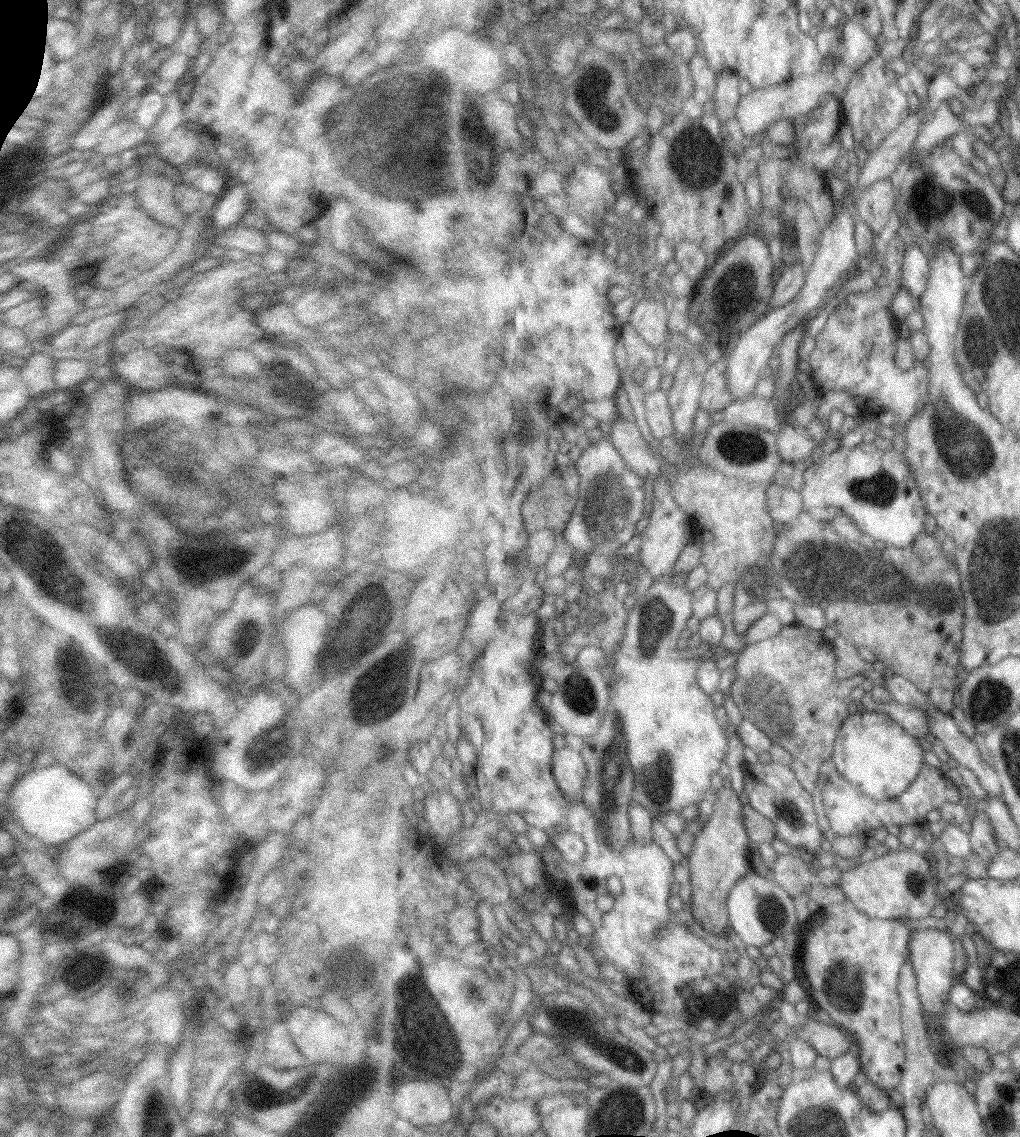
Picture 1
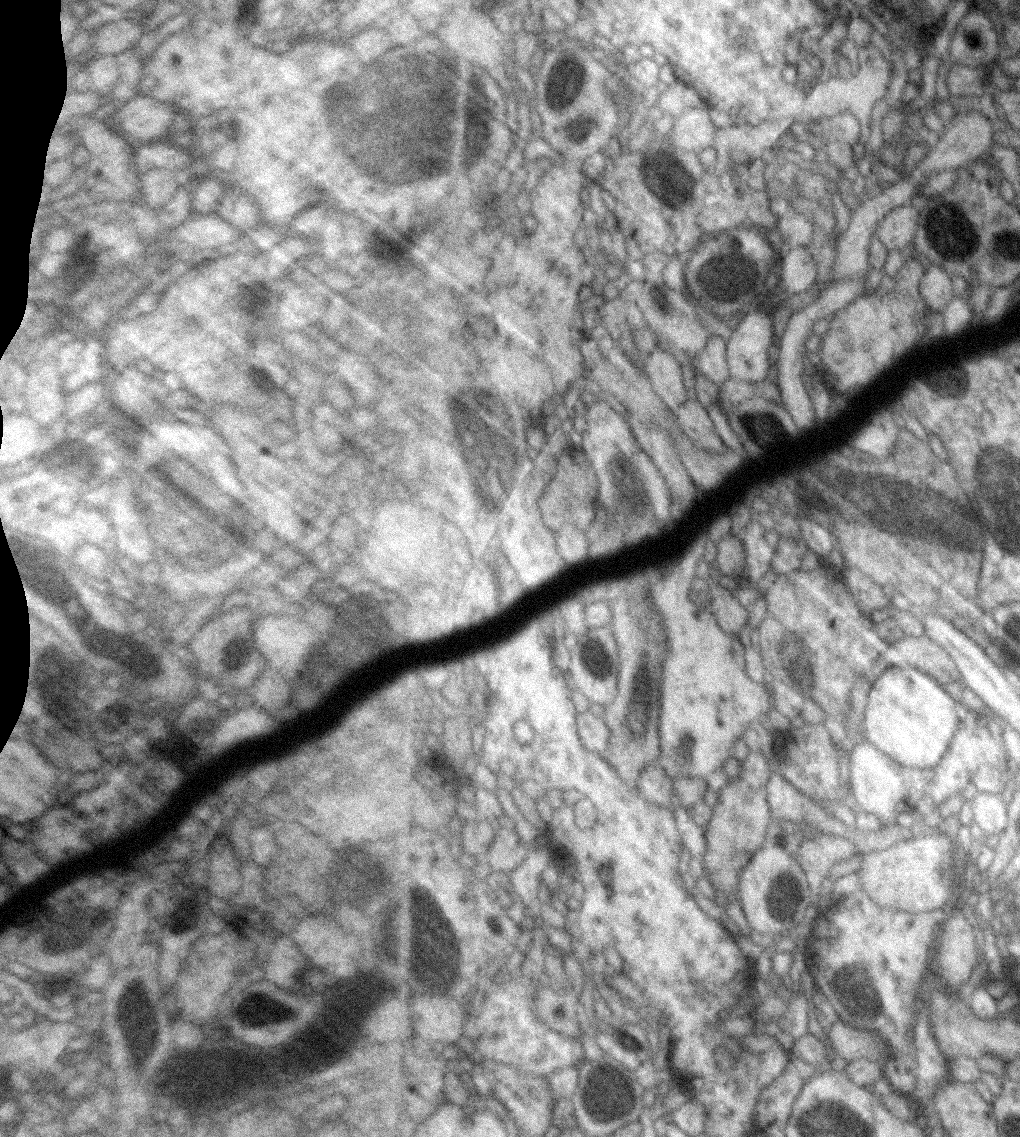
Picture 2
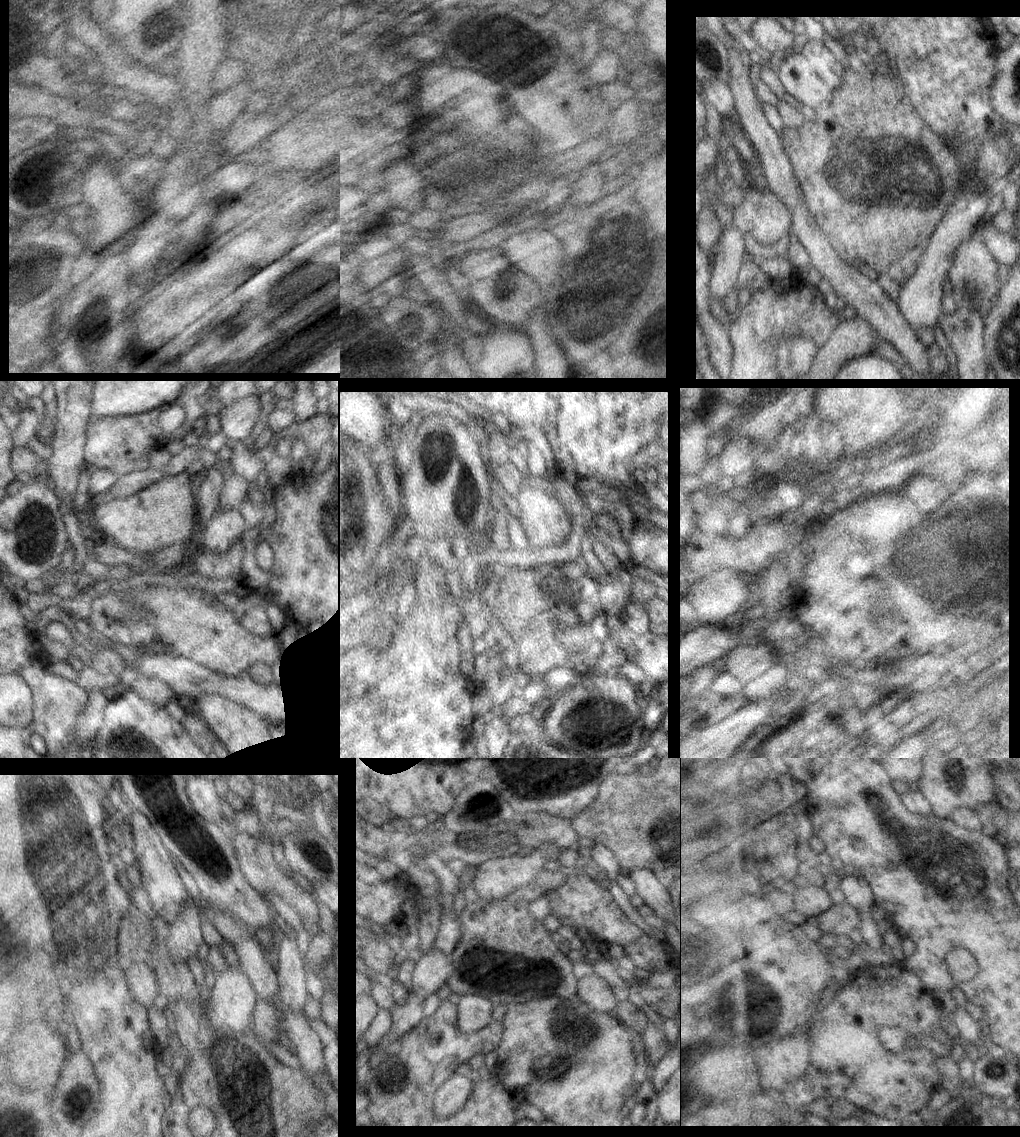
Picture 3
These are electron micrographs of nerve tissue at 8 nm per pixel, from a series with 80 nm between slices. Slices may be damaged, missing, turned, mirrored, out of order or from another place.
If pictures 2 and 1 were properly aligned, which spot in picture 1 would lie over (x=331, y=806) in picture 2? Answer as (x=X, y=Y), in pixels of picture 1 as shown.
(x=326, y=905)

